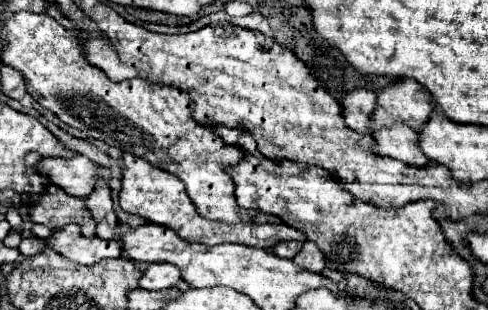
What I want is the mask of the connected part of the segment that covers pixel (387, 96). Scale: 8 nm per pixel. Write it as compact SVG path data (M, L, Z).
M406 78L378 90L372 120L384 126L406 124L414 130L420 130L428 122L434 108L436 106L432 104L430 92L422 88L416 80Z

